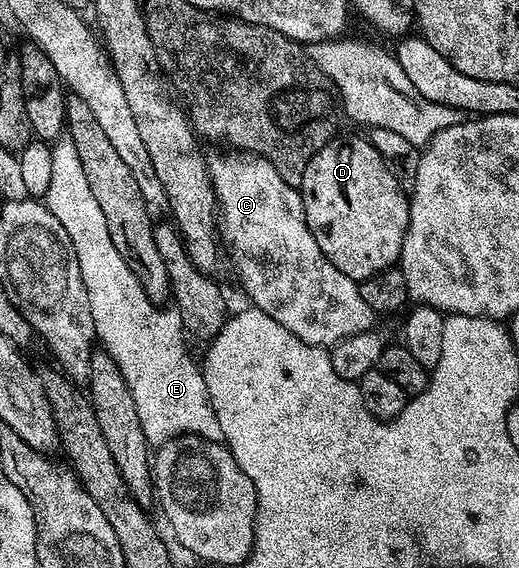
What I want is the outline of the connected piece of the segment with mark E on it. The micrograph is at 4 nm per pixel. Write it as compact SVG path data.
M60 138L51 144L51 153L53 175L49 181L45 203L53 218L57 218L61 226L65 226L65 234L69 234L73 242L73 250L81 266L81 278L89 294L89 310L93 314L93 326L98 343L102 351L109 353L113 362L121 366L121 374L125 374L125 382L129 382L129 394L133 394L137 418L141 418L141 430L145 430L148 445L158 446L180 434L222 441L221 422L217 422L217 414L211 405L209 390L205 386L200 365L187 353L187 348L183 345L183 319L174 307L160 307L154 304L147 297L141 282L137 282L133 270L129 270L125 258L117 254L117 246L113 246L113 238L109 238L109 226L105 226L105 214L101 214L101 206L97 206L97 198L93 198L89 178L85 178L85 166L81 166L77 146L69 138Z

